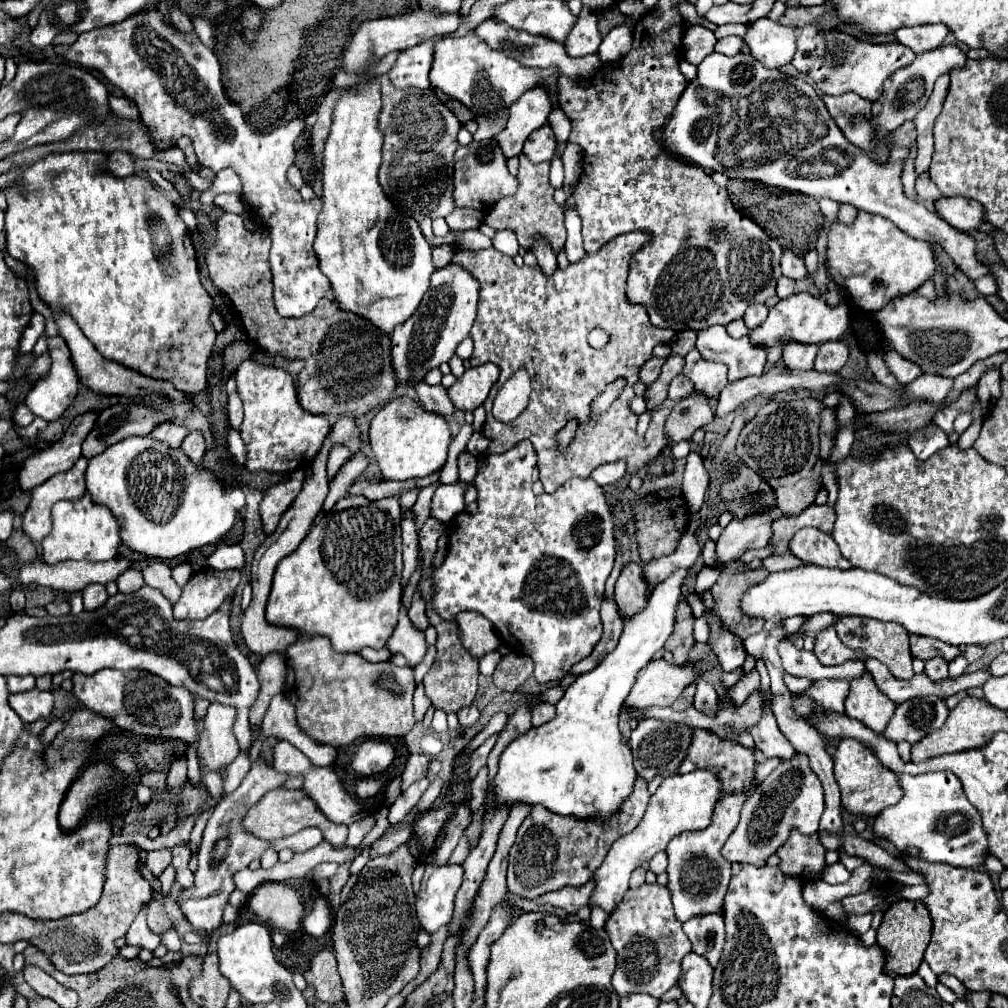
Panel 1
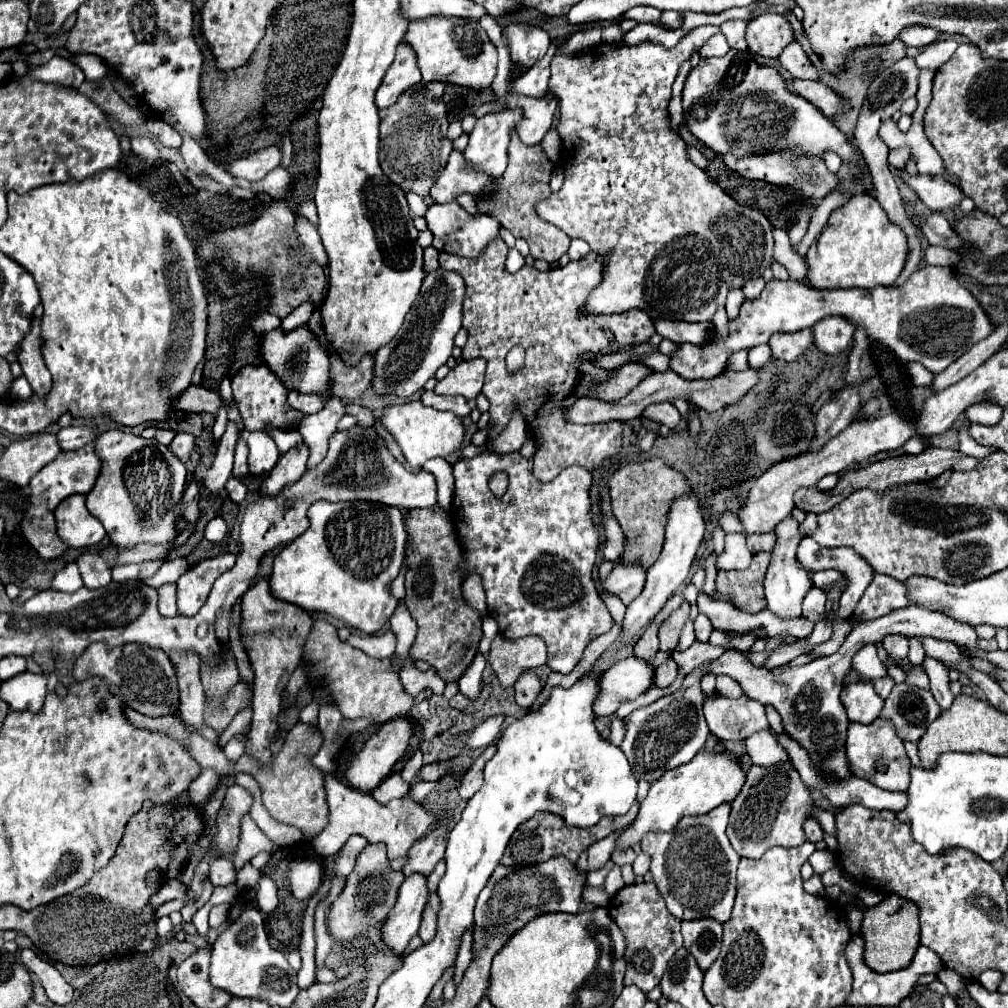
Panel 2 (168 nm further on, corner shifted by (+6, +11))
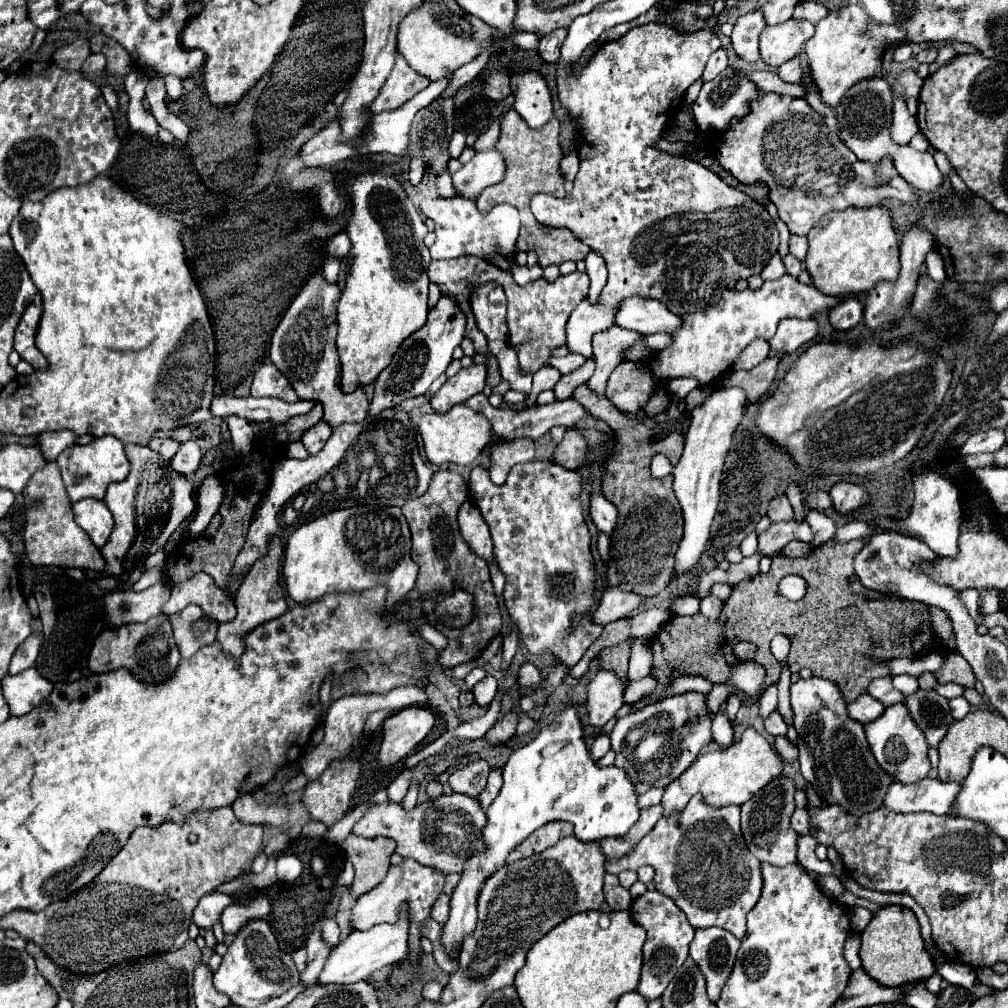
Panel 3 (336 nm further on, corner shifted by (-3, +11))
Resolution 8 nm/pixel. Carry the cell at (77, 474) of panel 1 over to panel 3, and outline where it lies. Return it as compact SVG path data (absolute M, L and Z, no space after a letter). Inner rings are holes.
M112 435L96 437L88 445L68 447L66 451L62 451L58 455L56 465L60 469L66 493L68 493L72 503L80 501L80 499L86 499L86 497L102 499L104 493L106 493L108 483L120 481L128 475L128 459L124 457L124 445L122 445L120 439L116 439Z

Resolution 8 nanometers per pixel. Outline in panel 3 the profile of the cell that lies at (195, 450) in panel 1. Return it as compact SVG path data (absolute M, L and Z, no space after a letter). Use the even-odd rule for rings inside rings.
M184 441L178 449L178 453L170 461L172 469L176 469L178 473L184 473L184 475L190 475L198 469L202 455L204 455L204 451L194 441Z

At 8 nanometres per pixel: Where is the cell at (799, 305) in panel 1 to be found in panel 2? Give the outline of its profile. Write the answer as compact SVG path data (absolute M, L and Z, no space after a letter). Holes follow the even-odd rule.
M921 267L901 287L875 289L813 289L799 281L767 281L759 299L743 301L737 319L729 321L725 339L709 341L707 345L677 343L679 349L671 355L669 369L683 379L711 379L725 371L727 359L739 349L753 349L769 341L777 331L793 333L813 327L829 315L843 315L853 325L863 325L867 333L887 345L901 361L923 363L929 371L941 373L969 347L987 337L995 327L983 313L977 299L955 279L949 267Z

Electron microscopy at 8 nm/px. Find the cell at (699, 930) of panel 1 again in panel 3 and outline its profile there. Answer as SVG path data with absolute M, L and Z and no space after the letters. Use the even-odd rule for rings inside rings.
M720 927L696 929L696 935L690 943L690 957L700 965L706 977L708 997L714 1003L718 1001L720 989L732 971L738 947L740 941Z

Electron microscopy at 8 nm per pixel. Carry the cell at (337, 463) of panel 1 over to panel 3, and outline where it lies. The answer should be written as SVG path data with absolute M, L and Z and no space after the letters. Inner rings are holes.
M442 295L434 309L428 311L428 321L422 329L412 333L404 339L404 343L394 353L390 365L378 375L374 383L374 399L368 407L368 417L374 417L382 413L384 409L390 409L398 405L404 399L424 395L432 381L440 377L446 367L452 361L452 351L462 343L466 329L466 317L460 311L460 305L450 295Z

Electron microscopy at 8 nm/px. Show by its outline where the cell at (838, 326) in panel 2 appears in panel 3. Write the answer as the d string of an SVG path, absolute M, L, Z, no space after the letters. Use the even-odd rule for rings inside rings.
M856 299L842 301L842 305L838 305L836 309L830 309L830 315L828 315L830 325L836 331L848 331L856 327L858 321L862 319L862 309L864 309L862 301L856 301Z

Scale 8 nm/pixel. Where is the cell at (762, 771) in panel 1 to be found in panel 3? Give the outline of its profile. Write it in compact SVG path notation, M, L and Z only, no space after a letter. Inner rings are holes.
M694 795L690 803L686 805L684 813L678 813L676 817L660 819L654 829L644 837L634 851L620 859L606 859L606 871L612 875L618 875L622 871L636 871L642 865L652 865L656 871L654 883L656 889L670 897L678 909L684 911L692 927L722 927L736 935L738 939L746 933L746 913L756 905L760 897L760 861L748 851L744 845L744 837L740 833L740 807L728 805L720 809L712 809L704 805L700 795Z

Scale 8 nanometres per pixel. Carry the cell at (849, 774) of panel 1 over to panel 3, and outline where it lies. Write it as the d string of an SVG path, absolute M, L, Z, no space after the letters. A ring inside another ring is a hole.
M896 703L890 705L882 717L878 717L876 721L870 721L864 725L864 733L870 745L870 751L876 759L876 763L882 767L882 771L886 771L894 781L900 783L918 783L922 781L928 771L930 771L930 763L928 763L928 743L924 739L924 733L916 727L916 723L912 721L910 713L906 711L904 703Z

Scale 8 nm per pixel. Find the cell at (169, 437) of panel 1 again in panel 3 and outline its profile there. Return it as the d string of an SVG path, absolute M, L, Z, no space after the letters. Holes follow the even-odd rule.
M154 437L154 439L148 443L148 447L154 449L154 451L160 451L160 455L162 455L164 459L170 459L170 457L178 451L180 443L174 441L174 439L170 439L170 437Z

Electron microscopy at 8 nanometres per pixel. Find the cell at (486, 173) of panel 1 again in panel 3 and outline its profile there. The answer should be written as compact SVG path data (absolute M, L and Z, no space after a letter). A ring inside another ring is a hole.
M436 199L436 201L420 201L420 211L424 217L430 217L436 223L436 243L430 247L432 259L452 259L462 255L474 255L480 259L490 259L492 255L502 255L506 259L516 253L516 239L520 221L516 221L518 211L512 205L500 205L484 215L478 211L474 201L466 199Z

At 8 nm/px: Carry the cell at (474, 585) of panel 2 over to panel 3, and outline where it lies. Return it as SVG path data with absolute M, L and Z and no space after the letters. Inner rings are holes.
M466 501L460 507L460 511L458 511L458 525L460 525L460 535L464 537L468 547L478 557L484 557L486 563L492 563L494 561L494 551L492 551L494 547L492 547L490 531L488 531L486 521L482 519L480 511L476 509L476 505Z

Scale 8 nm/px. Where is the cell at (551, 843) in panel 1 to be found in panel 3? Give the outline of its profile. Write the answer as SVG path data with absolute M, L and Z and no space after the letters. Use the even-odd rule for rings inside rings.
M552 821L548 825L542 825L540 829L536 829L536 833L528 835L528 841L522 841L518 845L518 849L508 855L508 863L514 863L514 861L524 859L524 857L538 855L538 853L546 851L548 847L554 847L560 839L572 837L572 835L574 835L572 825L568 825L564 821Z

